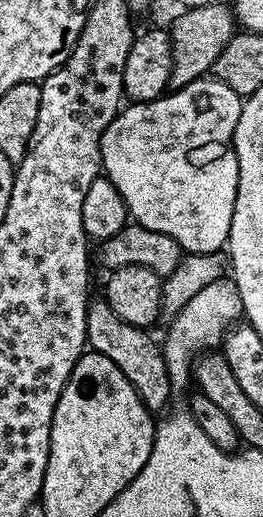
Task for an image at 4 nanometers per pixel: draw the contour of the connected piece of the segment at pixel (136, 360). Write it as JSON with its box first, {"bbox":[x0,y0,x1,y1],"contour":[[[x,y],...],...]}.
{"bbox":[86,298,173,414],"contour":[[[103,298],[92,299],[87,312],[86,345],[94,352],[103,354],[119,367],[132,385],[136,387],[141,401],[150,412],[157,414],[163,409],[173,389],[170,386],[170,375],[167,374],[165,356],[162,347],[149,336],[146,329],[131,326],[123,322]]]}

